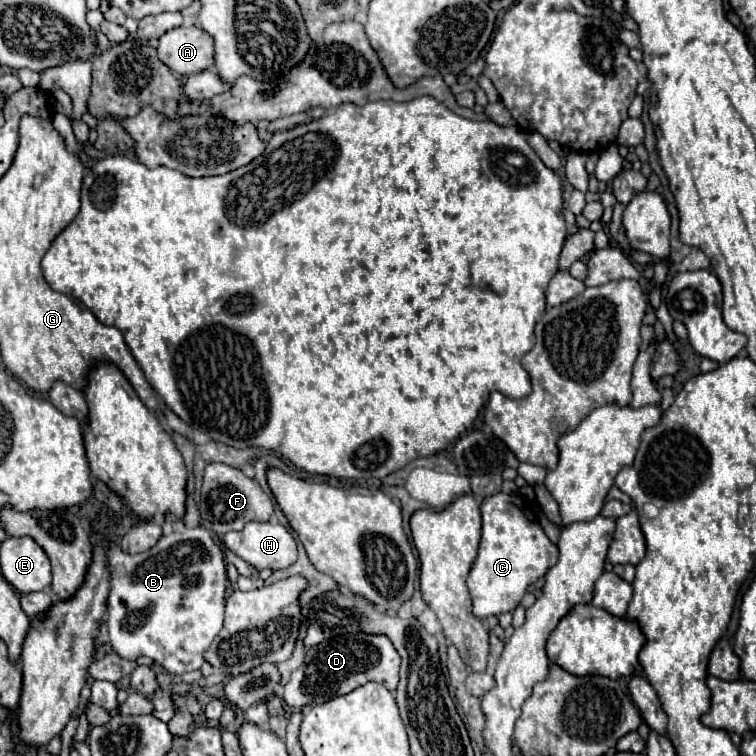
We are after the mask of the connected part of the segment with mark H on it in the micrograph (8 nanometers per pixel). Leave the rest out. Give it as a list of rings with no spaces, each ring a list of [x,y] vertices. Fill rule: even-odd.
[[[266,521],[266,523],[248,523],[242,531],[230,531],[224,535],[224,545],[236,553],[238,557],[242,557],[246,563],[254,565],[256,569],[286,569],[296,561],[296,541],[290,533],[290,529],[286,529],[284,525],[280,525],[278,521]]]

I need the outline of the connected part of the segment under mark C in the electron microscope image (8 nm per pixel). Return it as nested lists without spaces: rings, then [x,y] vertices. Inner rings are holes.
[[[496,493],[492,497],[486,497],[482,501],[482,541],[478,549],[478,557],[470,569],[468,575],[468,591],[474,605],[474,615],[484,619],[488,615],[500,615],[506,611],[514,611],[520,599],[524,597],[526,589],[558,561],[558,547],[546,537],[544,529],[536,521],[534,513],[528,507],[520,507],[514,503],[514,499],[506,493]]]

